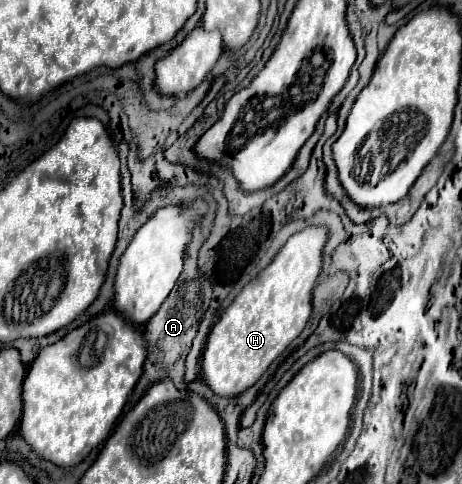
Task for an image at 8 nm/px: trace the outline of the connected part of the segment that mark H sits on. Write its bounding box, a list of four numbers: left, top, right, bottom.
[202,227,326,397]

